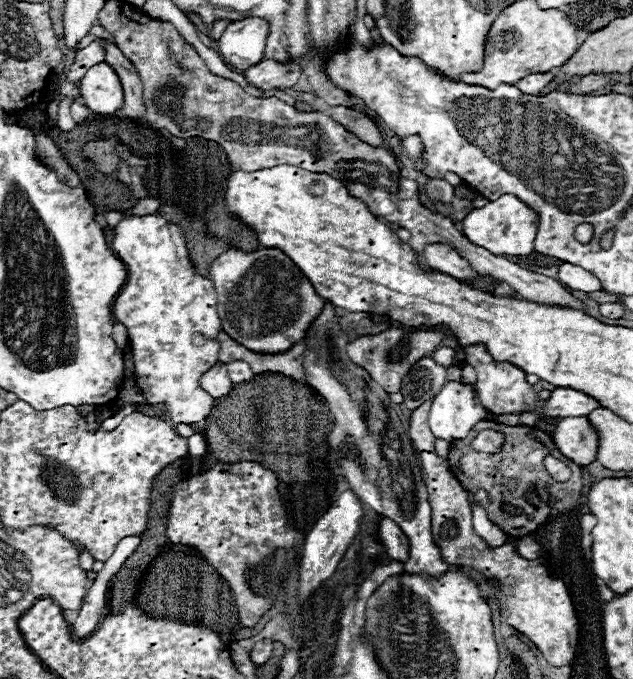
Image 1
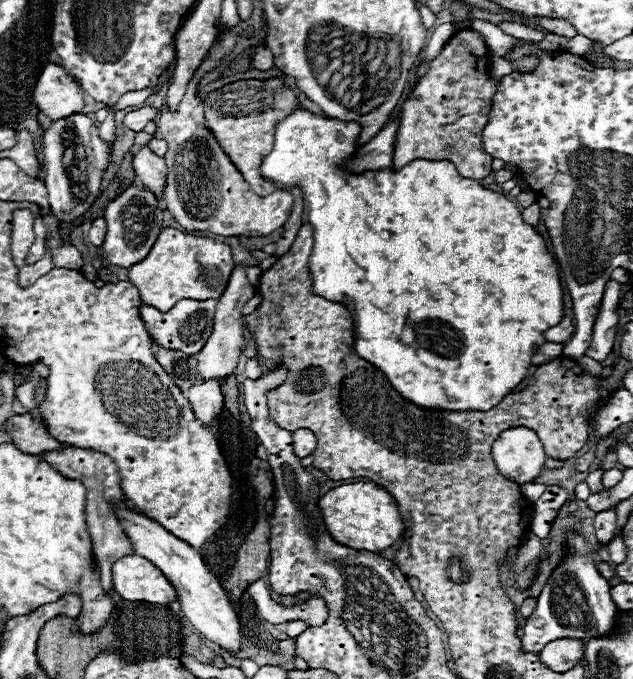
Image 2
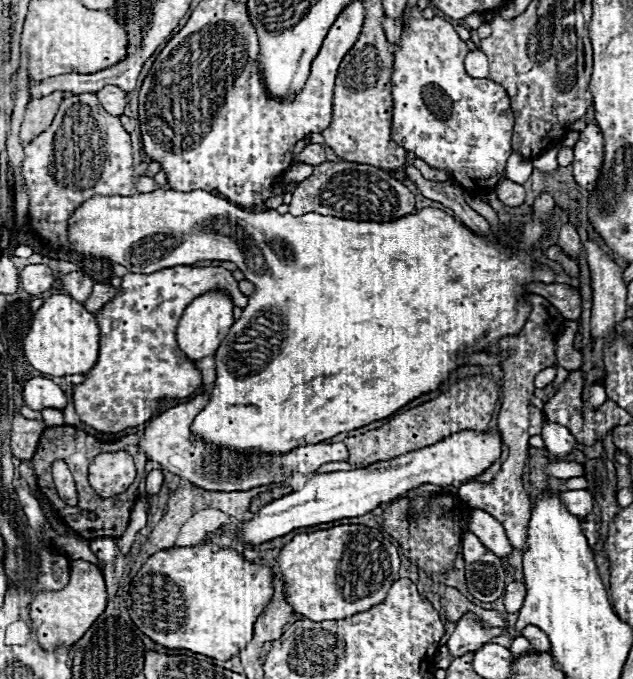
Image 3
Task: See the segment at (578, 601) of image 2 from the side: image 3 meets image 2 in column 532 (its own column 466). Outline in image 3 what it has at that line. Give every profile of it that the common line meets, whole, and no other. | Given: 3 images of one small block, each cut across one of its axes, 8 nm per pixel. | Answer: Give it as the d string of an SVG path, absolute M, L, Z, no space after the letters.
M466 612L458 624L452 636L448 638L446 646L454 658L464 656L466 652L474 652L476 648L488 644L492 638L503 634L501 628L484 628L474 612Z

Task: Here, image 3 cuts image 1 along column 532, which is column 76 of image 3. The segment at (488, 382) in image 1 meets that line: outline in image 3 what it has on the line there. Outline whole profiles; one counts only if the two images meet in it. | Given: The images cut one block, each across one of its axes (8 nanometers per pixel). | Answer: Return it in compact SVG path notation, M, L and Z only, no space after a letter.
M172 266L172 268L162 268L162 270L156 270L152 274L126 274L122 278L122 286L118 288L118 294L114 300L106 302L98 312L96 312L96 318L98 318L98 324L100 324L100 356L98 356L98 362L94 364L94 368L86 374L88 380L78 384L76 390L74 390L74 408L80 416L80 420L88 426L92 426L94 430L98 432L104 432L104 434L116 434L116 432L122 432L122 430L128 430L128 428L134 428L134 426L140 426L144 422L148 422L160 408L160 402L162 400L176 400L176 398L186 398L188 394L192 394L200 384L202 384L202 374L200 370L196 368L194 360L190 360L184 352L170 352L170 346L176 344L176 326L178 326L178 320L184 312L184 308L196 298L196 296L202 296L204 292L210 292L212 288L224 288L230 298L234 300L234 306L238 308L244 308L244 304L248 304L248 296L244 296L240 290L238 290L238 282L234 280L232 272L230 270L224 270L224 268L192 268L192 266Z

